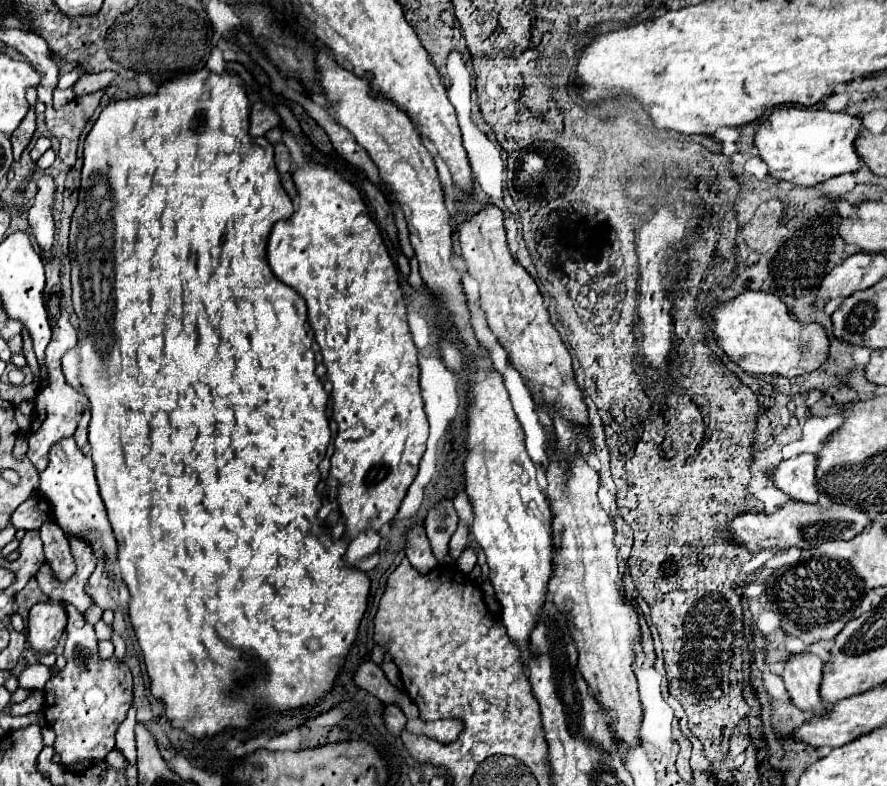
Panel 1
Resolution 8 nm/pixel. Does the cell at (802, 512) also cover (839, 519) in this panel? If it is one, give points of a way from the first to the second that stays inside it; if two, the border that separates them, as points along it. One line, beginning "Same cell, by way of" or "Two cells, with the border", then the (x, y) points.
Same cell, by way of (822, 517)

